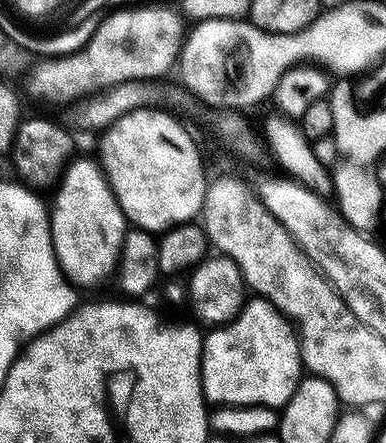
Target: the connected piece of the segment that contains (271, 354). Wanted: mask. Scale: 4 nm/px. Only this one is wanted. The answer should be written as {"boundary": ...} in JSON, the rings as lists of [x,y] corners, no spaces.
{"boundary":[[[251,298],[228,324],[212,327],[203,338],[203,399],[211,406],[263,404],[282,409],[304,375],[299,337],[292,321],[268,300]]]}

